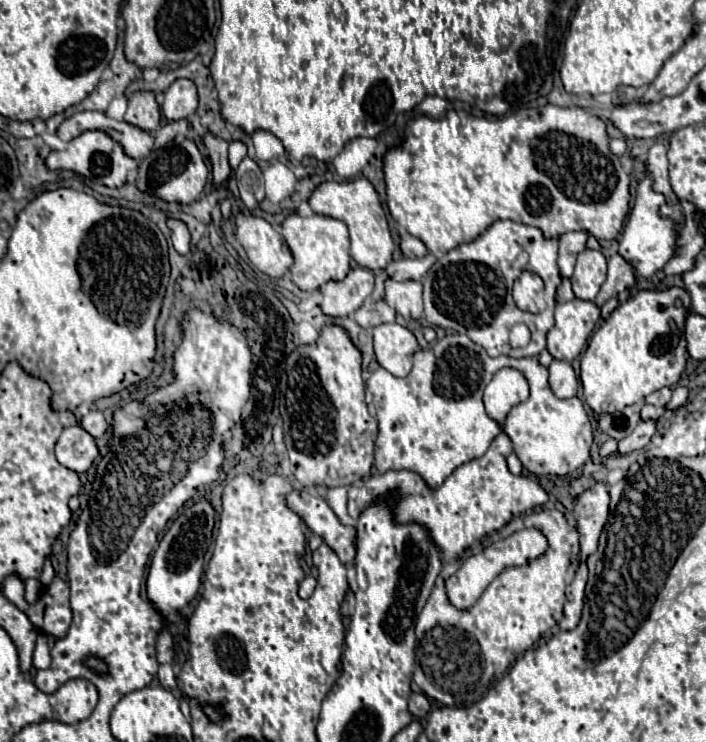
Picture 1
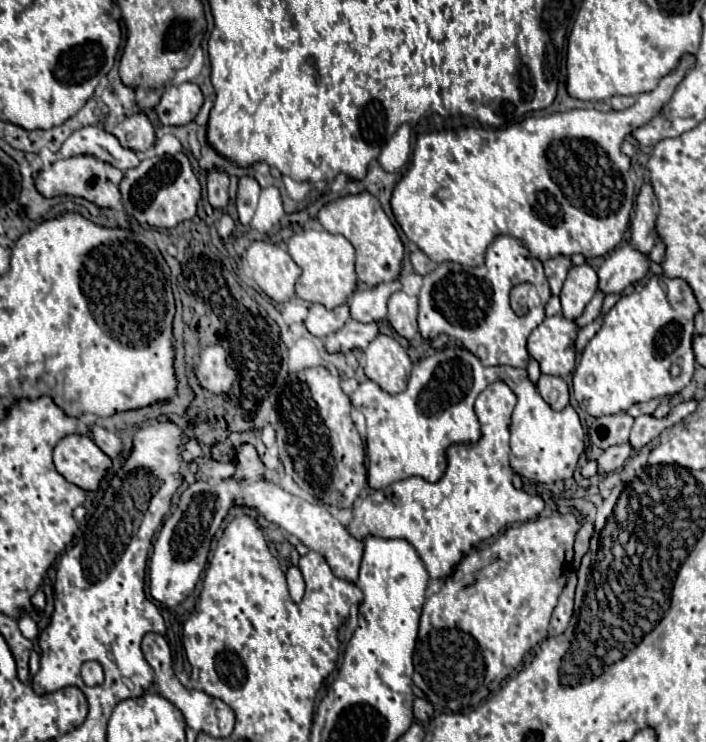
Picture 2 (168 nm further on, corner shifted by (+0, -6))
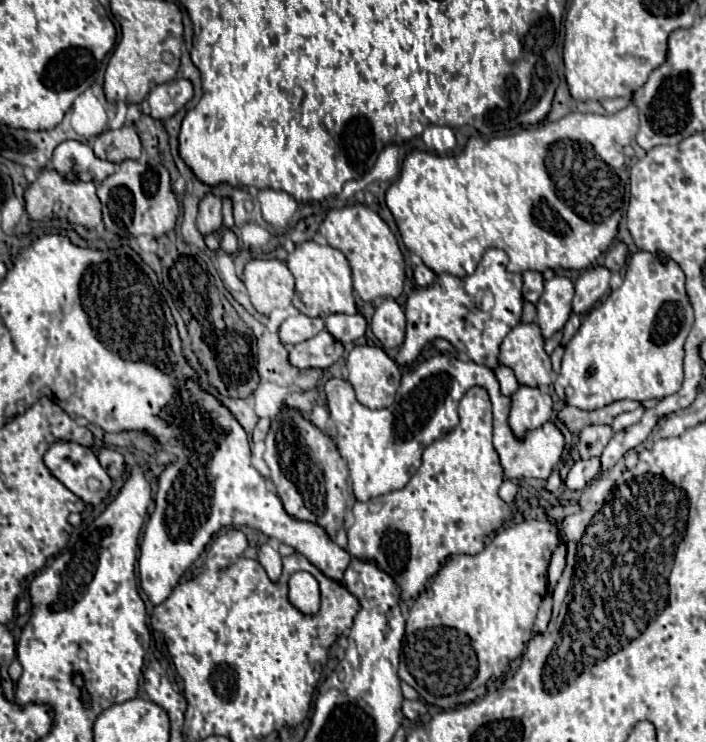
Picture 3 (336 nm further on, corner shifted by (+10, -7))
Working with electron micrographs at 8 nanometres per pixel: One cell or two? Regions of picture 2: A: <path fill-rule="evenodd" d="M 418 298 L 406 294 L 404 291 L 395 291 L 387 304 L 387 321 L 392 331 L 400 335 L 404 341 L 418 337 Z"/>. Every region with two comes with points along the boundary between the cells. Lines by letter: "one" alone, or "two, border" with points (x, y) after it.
A: one

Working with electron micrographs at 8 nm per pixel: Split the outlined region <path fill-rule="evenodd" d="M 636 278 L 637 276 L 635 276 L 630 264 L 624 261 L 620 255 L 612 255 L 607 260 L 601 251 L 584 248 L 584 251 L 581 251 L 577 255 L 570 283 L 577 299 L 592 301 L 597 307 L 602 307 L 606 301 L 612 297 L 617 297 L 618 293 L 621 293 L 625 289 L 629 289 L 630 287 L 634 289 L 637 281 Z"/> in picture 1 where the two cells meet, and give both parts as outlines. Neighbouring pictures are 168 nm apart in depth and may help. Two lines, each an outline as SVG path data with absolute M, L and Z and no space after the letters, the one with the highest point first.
M584 248L584 251L577 255L574 271L570 277L576 298L594 302L601 285L606 280L606 274L607 259L601 251Z
M618 254L612 255L607 260L606 280L601 285L597 297L594 299L594 304L597 307L602 307L606 301L612 297L617 297L618 293L625 289L630 287L634 289L636 278L637 276L628 262L624 261Z

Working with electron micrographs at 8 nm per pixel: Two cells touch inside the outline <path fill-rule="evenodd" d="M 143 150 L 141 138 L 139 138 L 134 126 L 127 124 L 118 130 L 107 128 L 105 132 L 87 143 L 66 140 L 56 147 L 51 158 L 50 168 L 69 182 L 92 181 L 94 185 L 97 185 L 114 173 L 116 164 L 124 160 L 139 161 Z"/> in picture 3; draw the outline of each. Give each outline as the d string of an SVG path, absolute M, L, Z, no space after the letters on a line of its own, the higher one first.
M128 124L118 130L107 128L89 142L97 159L108 160L108 163L113 164L119 164L124 160L139 161L144 150L134 126Z
M66 140L56 147L50 168L69 182L92 181L97 185L114 173L116 164L97 159L90 142Z

